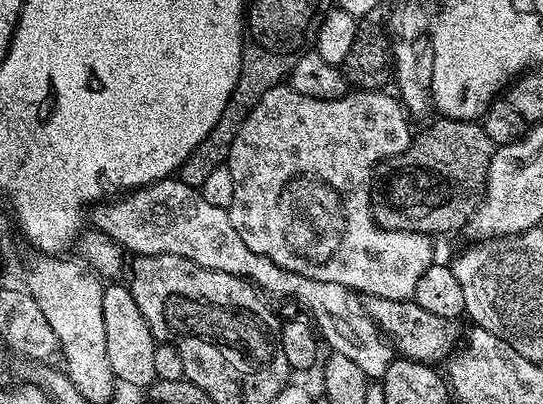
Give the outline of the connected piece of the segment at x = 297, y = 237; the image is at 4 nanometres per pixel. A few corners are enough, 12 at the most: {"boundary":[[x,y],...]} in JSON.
{"boundary":[[279,84],[224,165],[232,228],[288,272],[404,302],[431,235],[385,230],[412,145],[381,90]]}

